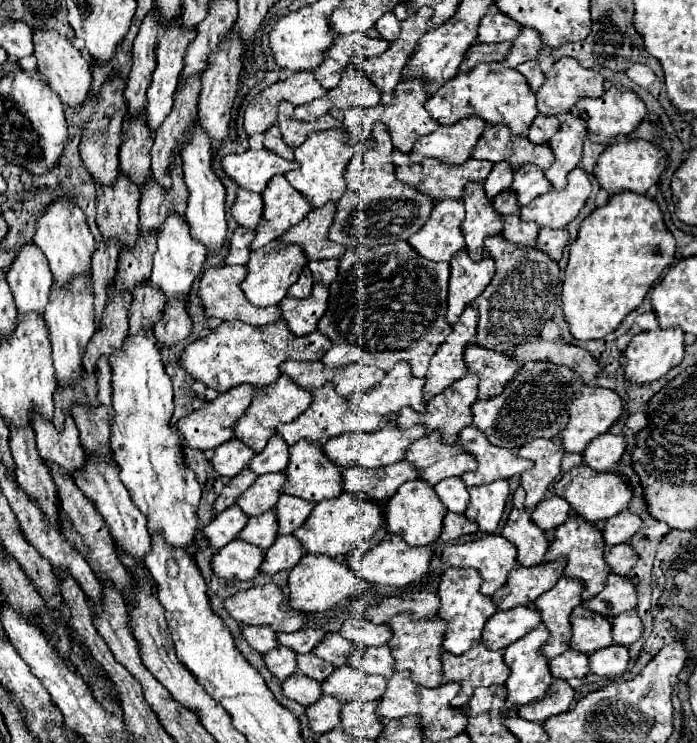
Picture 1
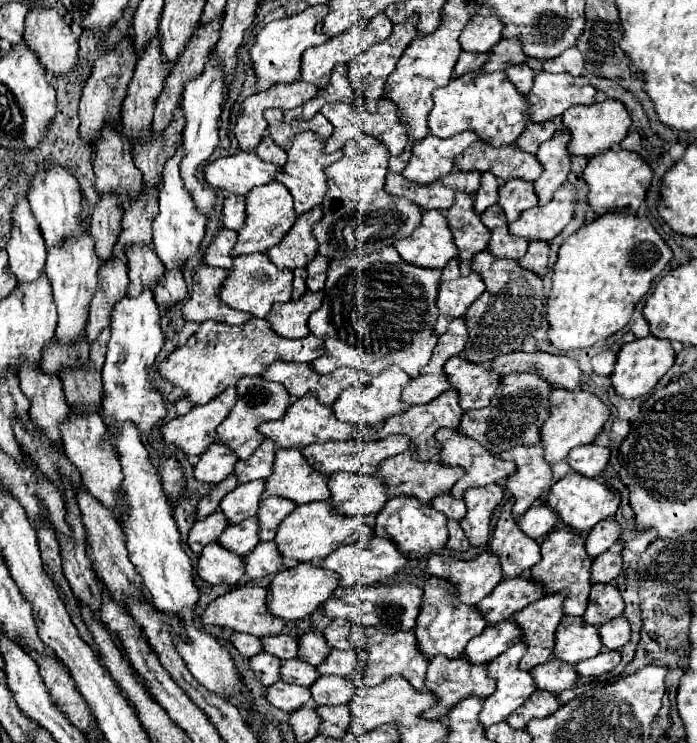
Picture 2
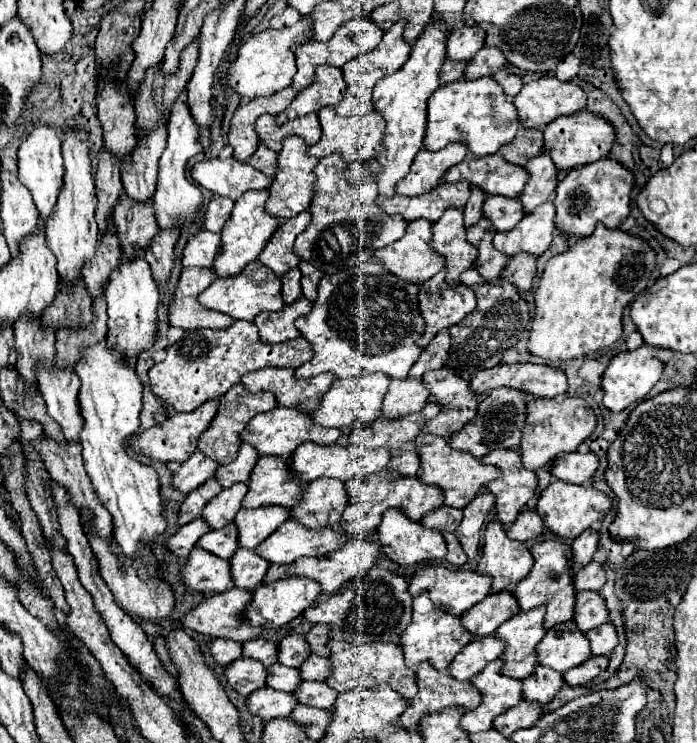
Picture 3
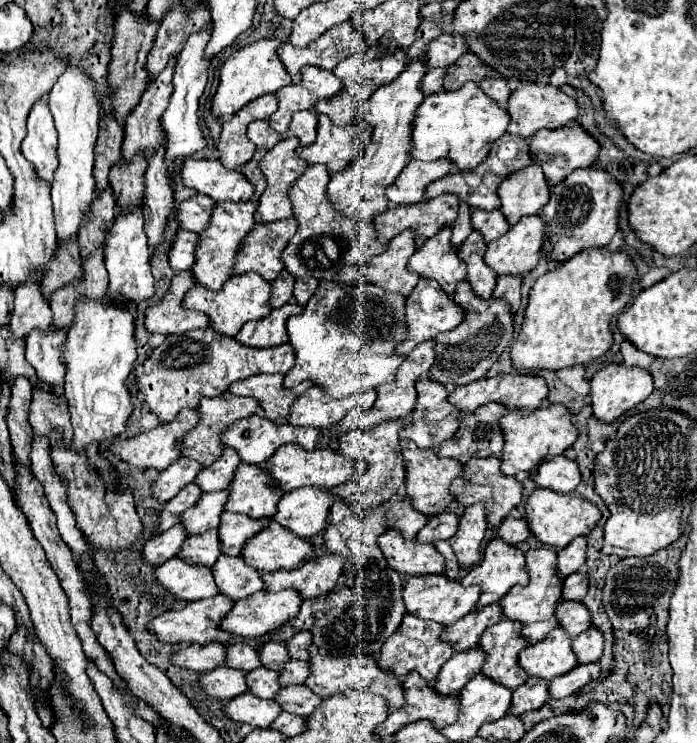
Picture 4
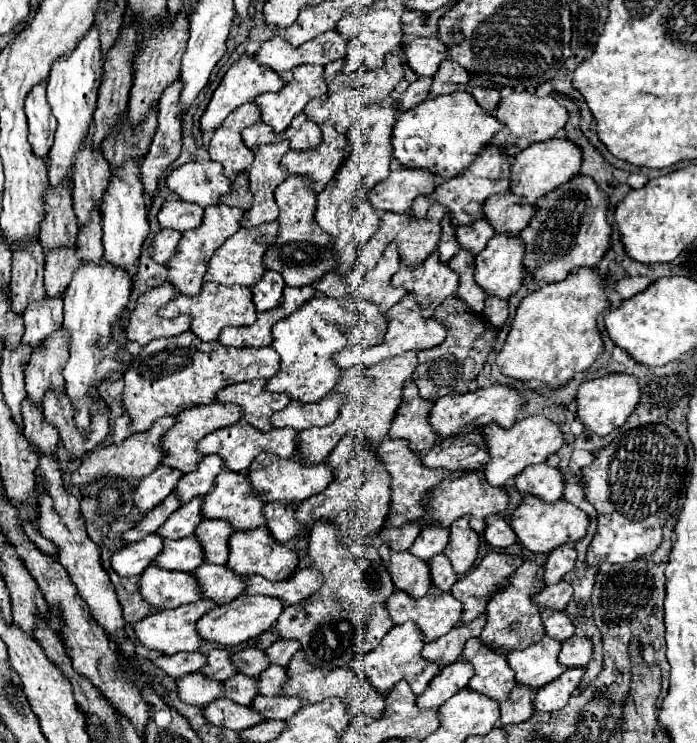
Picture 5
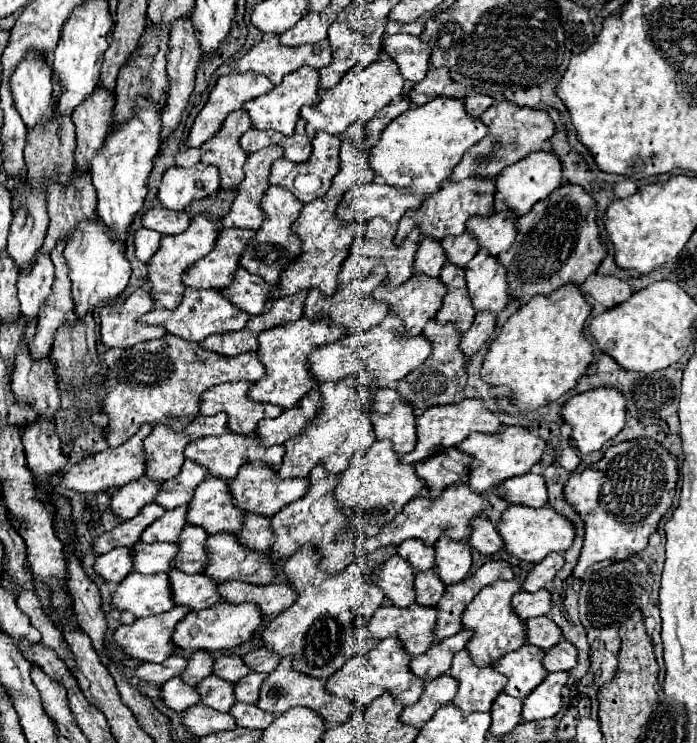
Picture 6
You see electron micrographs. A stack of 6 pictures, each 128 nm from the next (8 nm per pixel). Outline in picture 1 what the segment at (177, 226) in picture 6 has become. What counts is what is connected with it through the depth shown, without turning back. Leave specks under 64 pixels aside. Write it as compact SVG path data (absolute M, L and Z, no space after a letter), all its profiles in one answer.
M240 188L238 198L232 206L232 216L238 222L238 226L254 230L260 222L260 212L264 212L264 200L260 200L260 194Z

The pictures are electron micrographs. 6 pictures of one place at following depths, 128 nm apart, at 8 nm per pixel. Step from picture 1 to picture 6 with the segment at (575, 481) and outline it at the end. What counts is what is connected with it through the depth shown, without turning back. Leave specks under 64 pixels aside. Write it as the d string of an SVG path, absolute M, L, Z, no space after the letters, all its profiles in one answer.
M510 506L502 514L502 520L496 524L496 528L504 538L504 548L516 558L532 564L538 564L550 552L566 552L576 538L574 524L570 520L564 520L560 512L552 512L550 506L544 506L544 508Z

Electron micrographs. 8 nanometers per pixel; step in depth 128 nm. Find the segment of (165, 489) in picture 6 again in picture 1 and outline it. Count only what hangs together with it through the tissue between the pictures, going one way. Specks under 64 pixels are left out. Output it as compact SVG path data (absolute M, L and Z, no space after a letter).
M274 434L272 440L268 440L266 448L254 456L254 460L248 464L252 472L268 474L268 472L282 472L288 466L288 444L282 436Z

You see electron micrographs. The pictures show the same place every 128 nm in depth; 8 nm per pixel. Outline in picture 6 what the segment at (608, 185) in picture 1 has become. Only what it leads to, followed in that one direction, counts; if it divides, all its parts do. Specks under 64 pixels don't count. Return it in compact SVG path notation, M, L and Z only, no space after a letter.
M564 184L546 200L534 204L528 214L520 216L518 226L520 232L514 244L498 260L508 270L510 296L522 302L536 294L550 294L568 282L582 284L608 254L596 224L596 200L576 184Z

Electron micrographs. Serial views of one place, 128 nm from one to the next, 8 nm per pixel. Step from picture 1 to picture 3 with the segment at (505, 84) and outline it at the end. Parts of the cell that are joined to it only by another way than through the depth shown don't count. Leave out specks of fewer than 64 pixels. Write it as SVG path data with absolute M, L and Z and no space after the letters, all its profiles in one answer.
M492 76L478 80L456 80L438 88L428 100L428 126L424 146L428 150L440 150L448 142L464 142L474 156L488 156L500 150L500 146L514 140L520 128L516 106L504 96L504 90Z

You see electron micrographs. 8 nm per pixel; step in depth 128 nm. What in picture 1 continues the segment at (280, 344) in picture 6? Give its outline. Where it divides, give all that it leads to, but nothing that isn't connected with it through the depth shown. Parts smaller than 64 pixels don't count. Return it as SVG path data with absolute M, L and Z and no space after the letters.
M404 242L384 244L380 248L364 248L362 252L346 252L340 260L340 270L336 280L330 284L330 304L326 314L318 322L318 332L326 334L332 340L332 348L324 354L322 362L328 368L346 366L352 362L362 362L368 366L378 366L386 372L394 368L396 362L406 360L412 366L416 378L424 378L430 358L436 348L452 332L452 326L446 324L448 312L448 262L424 260L414 248Z

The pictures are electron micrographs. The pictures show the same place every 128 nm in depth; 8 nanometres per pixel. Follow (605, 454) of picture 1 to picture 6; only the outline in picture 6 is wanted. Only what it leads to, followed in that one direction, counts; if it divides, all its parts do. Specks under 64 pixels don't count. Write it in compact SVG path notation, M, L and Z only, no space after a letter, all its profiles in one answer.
M532 472L504 480L504 484L498 486L498 494L510 504L526 504L534 508L548 504L548 488L544 484L544 476Z

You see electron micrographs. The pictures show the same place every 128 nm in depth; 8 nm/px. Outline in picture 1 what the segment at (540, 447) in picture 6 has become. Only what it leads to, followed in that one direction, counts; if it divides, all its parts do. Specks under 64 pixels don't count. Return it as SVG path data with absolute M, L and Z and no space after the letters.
M578 376L572 382L572 386L574 386L574 400L570 404L570 420L568 420L566 430L560 434L560 440L562 440L566 452L584 452L584 448L596 436L608 432L610 426L622 416L624 402L622 402L622 398L614 390L600 388L600 386L588 386Z

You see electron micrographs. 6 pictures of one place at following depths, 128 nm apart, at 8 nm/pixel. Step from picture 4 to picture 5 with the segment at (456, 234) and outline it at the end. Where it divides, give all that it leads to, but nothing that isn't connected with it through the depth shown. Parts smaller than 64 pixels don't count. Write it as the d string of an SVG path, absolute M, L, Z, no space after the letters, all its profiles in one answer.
M446 216L442 220L442 238L438 242L440 260L448 262L458 250L460 250L460 244L456 244L456 226L452 224L452 216Z

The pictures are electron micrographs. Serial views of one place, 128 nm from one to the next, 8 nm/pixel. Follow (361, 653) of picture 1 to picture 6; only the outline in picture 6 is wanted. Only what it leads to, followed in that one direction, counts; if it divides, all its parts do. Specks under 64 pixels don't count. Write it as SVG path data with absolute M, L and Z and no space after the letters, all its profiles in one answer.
M250 672L248 676L244 676L242 680L236 682L236 700L238 702L246 702L246 704L256 704L256 700L260 698L260 684L264 682L264 672Z

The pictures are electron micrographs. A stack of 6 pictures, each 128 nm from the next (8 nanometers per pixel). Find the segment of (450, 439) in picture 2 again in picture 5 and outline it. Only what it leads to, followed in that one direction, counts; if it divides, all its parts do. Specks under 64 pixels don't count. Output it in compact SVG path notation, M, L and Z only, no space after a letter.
M384 440L378 446L378 458L384 462L386 470L392 476L392 502L388 524L398 528L424 516L424 496L428 496L428 492L432 492L432 488L440 484L440 480L444 480L446 472L440 472L438 468L424 468L424 464L420 464L420 456L408 448L406 440Z

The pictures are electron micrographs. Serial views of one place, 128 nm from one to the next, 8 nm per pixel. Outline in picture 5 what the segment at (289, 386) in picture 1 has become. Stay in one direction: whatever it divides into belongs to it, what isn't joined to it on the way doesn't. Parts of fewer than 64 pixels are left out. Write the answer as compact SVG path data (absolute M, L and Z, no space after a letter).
M212 402L212 404L202 404L202 406L194 406L194 408L188 408L184 412L178 414L178 422L168 430L168 434L162 438L162 448L166 452L164 456L164 462L162 464L168 464L172 468L178 468L182 472L194 472L196 470L196 464L200 464L202 456L198 452L198 442L218 430L218 428L224 428L224 426L230 426L230 424L236 424L240 422L242 418L242 408L238 404L224 404L224 402Z

